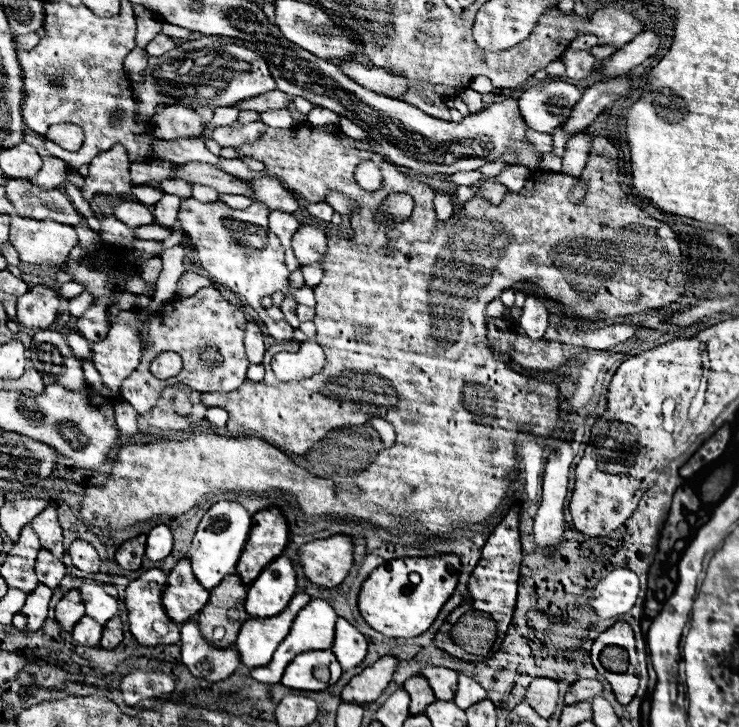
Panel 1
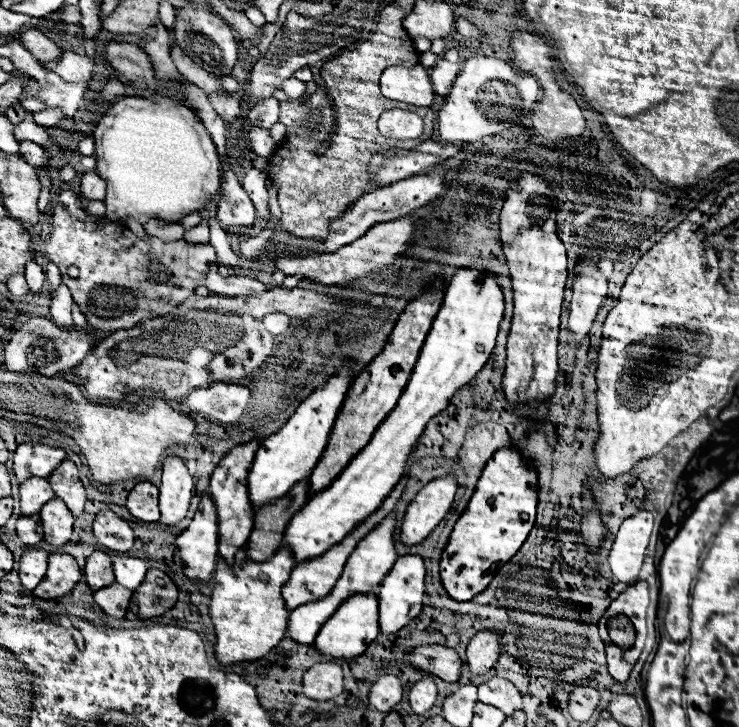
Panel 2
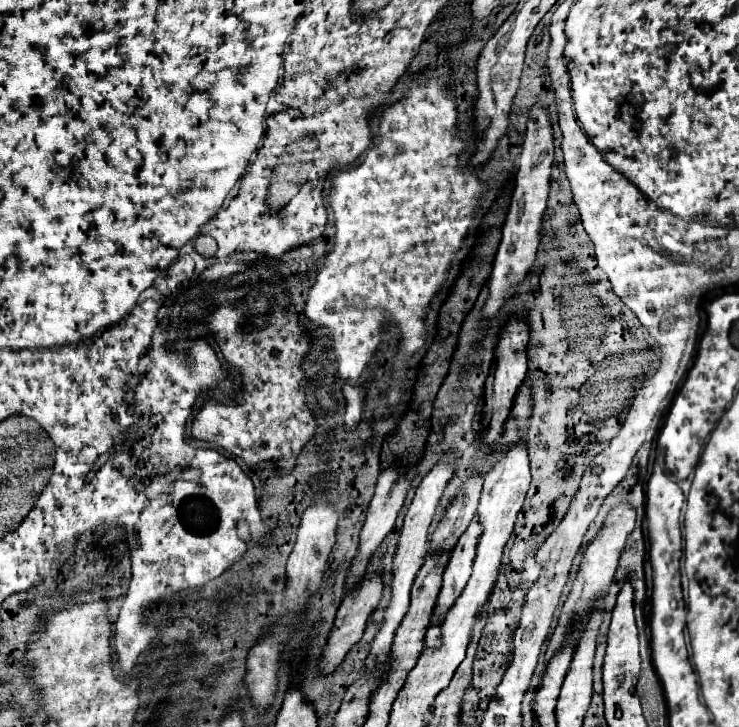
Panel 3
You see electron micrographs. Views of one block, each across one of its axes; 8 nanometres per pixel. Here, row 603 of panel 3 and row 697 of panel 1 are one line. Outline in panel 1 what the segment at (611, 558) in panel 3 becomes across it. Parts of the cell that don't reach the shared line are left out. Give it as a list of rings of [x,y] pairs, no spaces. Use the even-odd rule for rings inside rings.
[[[576,680],[570,688],[570,694],[574,696],[576,702],[592,700],[596,696],[602,696],[602,692],[604,692],[604,688],[598,680]]]

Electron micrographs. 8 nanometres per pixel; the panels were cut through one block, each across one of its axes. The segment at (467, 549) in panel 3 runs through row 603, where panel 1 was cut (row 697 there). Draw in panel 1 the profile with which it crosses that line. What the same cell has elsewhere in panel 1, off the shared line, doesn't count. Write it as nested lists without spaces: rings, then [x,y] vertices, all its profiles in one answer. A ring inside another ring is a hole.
[[[430,666],[422,670],[422,676],[428,678],[434,694],[438,700],[454,700],[456,688],[458,688],[458,672],[442,666]]]

